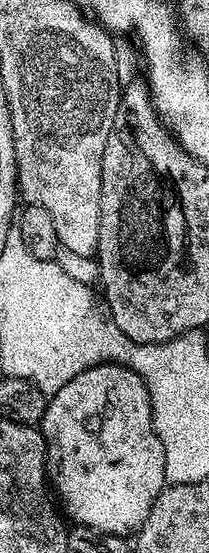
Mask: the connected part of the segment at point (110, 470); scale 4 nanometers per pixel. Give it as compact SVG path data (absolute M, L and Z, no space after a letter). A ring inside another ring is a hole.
M98 363L97 366L89 368L88 371L82 371L80 375L73 377L73 381L61 385L61 389L57 389L54 395L48 398L47 408L44 411L41 422L41 430L43 432L43 440L47 446L49 483L57 496L58 502L61 504L62 510L68 516L71 514L75 518L74 522L80 527L92 527L110 535L122 535L124 537L138 532L144 521L149 517L157 497L163 492L163 488L167 483L167 478L165 477L165 449L163 448L163 442L160 441L155 432L155 426L151 420L151 398L147 392L145 381L140 375L133 369L124 367L122 363Z

